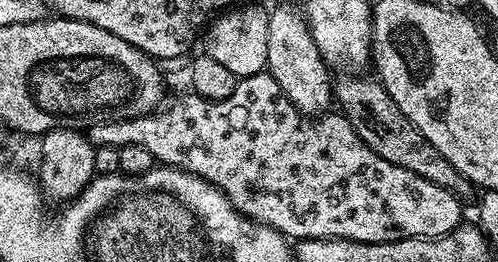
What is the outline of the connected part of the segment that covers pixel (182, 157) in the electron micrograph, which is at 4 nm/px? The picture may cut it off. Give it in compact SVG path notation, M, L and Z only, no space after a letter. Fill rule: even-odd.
M268 73L239 78L232 97L220 101L193 93L172 99L149 115L92 125L88 138L95 148L144 145L159 164L199 175L221 189L230 198L234 210L276 229L290 241L347 239L380 243L404 238L440 238L463 222L463 200L448 189L372 153L345 115L326 113L318 118L303 115Z

